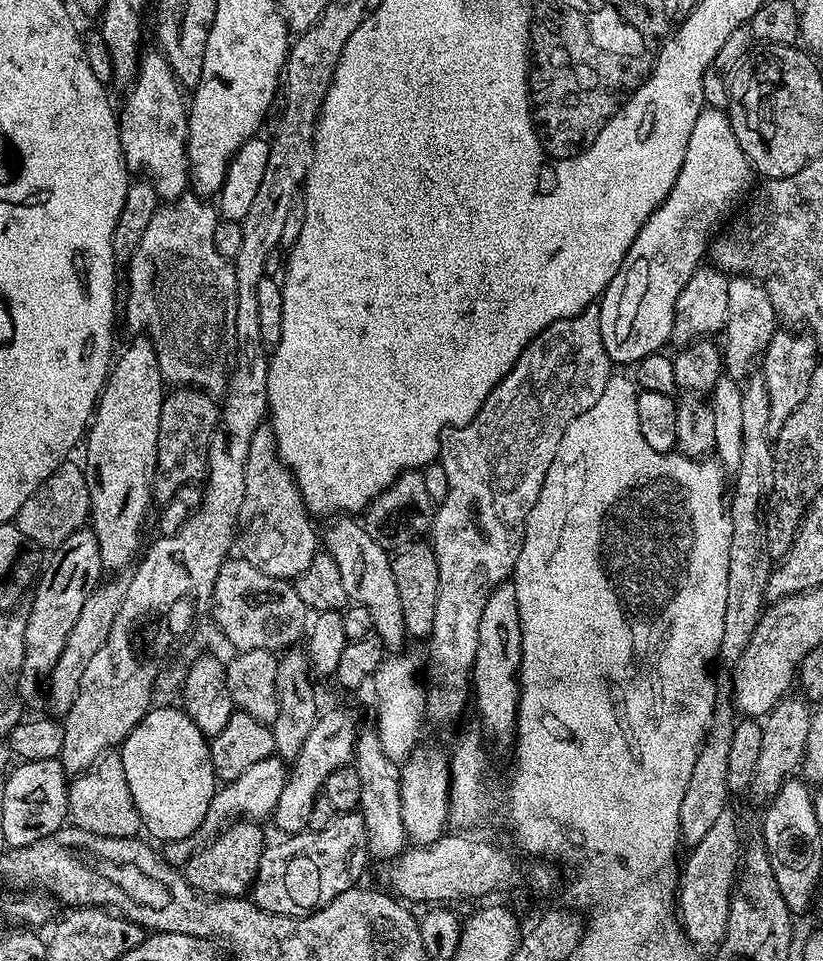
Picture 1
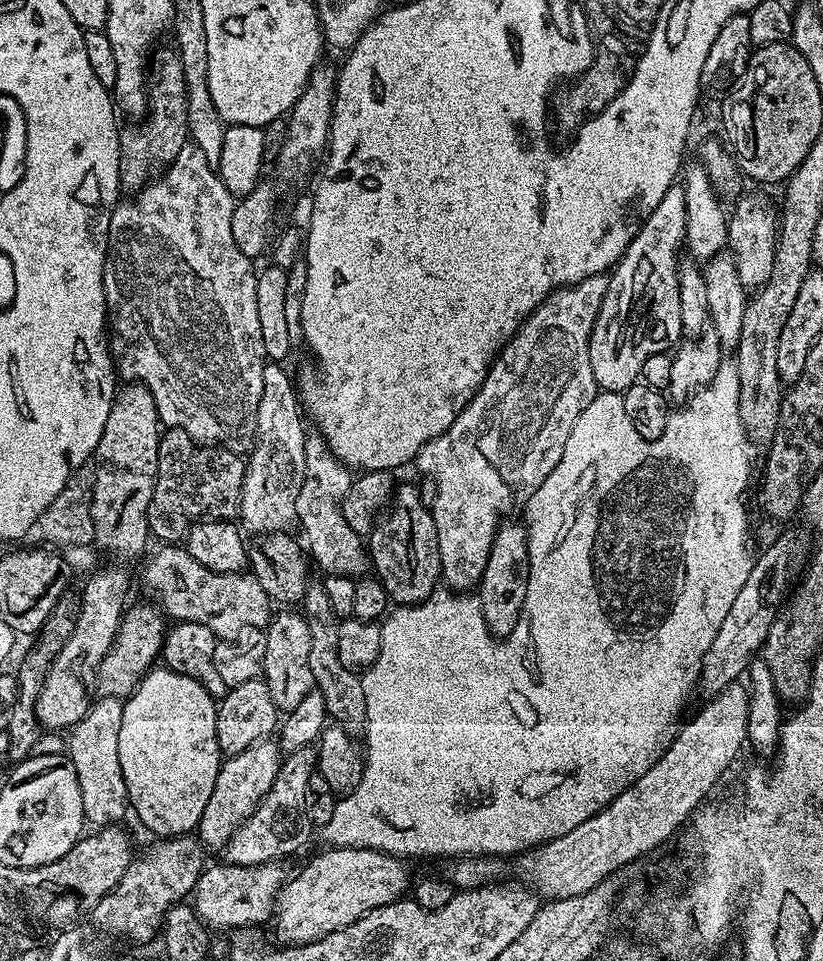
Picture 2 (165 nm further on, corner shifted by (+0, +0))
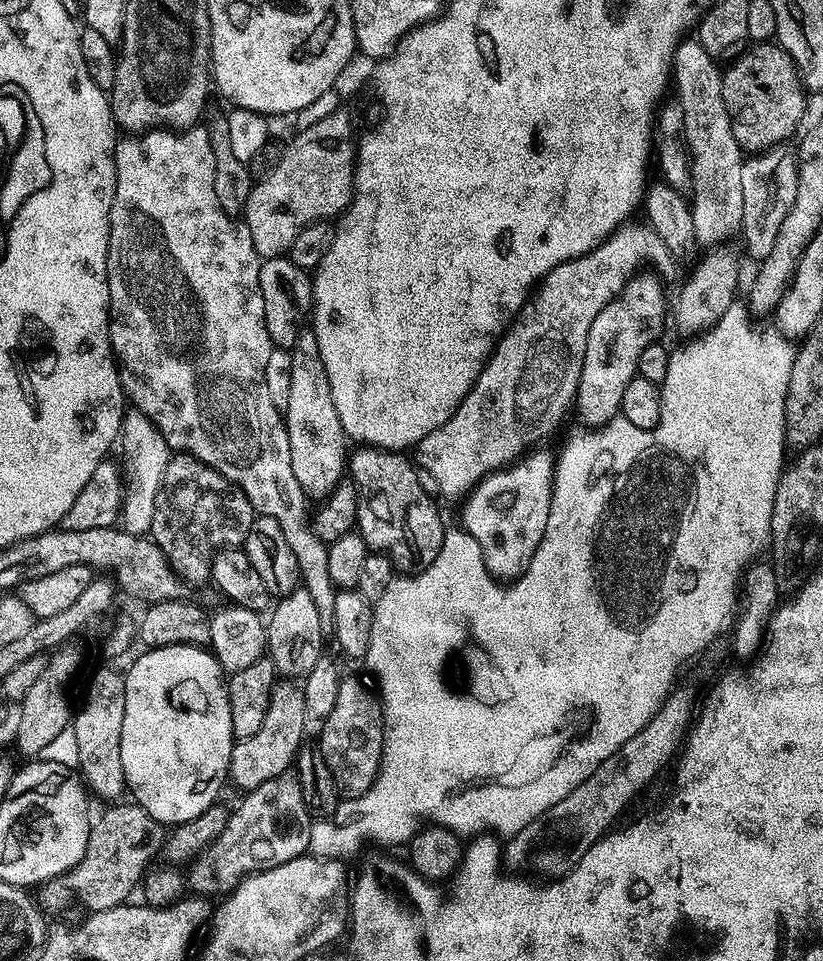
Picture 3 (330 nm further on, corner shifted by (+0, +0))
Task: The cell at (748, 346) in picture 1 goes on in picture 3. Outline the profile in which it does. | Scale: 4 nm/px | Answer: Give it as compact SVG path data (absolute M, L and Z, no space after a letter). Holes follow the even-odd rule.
M777 146L759 154L752 154L745 159L742 166L742 222L740 232L748 246L748 252L756 262L764 260L770 250L774 250L774 242L778 232L782 230L782 222L794 206L794 196L798 194L798 170L800 162L795 147Z

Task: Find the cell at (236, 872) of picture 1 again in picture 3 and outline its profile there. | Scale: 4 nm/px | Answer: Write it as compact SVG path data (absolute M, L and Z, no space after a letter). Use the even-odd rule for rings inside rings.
M280 678L272 688L270 706L266 706L266 718L262 726L252 737L235 741L230 754L228 774L231 783L236 783L243 790L262 786L270 778L289 771L293 767L300 745L305 743L304 727L310 724L306 710L306 698L303 687L295 679Z

